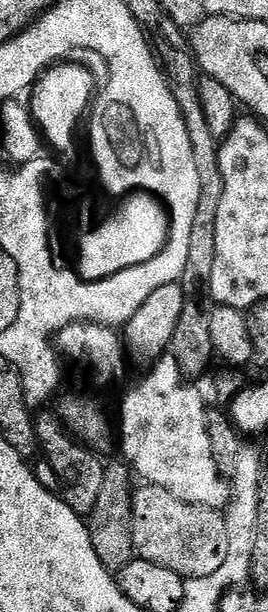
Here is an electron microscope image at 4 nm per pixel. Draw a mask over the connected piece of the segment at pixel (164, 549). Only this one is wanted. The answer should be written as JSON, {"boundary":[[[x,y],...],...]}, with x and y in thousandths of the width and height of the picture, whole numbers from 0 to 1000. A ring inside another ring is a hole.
{"boundary":[[[541,791],[500,806],[496,897],[507,910],[549,915],[563,922],[593,922],[593,928],[638,928],[638,935],[653,935],[683,946],[784,943],[840,917],[847,895],[847,856],[828,835],[698,824],[668,817],[668,810],[638,810],[623,797],[590,794]]]}

